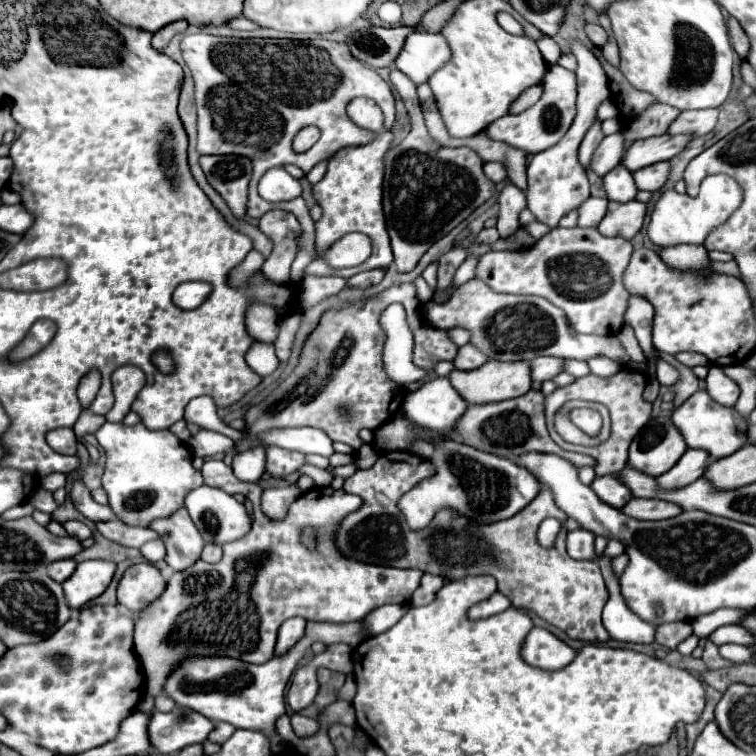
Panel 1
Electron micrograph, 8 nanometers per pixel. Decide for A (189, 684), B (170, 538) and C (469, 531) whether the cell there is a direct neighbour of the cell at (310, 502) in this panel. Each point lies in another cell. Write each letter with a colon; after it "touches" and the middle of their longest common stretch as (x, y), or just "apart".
A: touches (214, 656)
B: touches (185, 568)
C: touches (358, 559)

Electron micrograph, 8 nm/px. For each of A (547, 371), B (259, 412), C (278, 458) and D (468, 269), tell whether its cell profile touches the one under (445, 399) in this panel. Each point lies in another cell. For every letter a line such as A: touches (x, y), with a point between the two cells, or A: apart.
A: apart
B: touches (403, 399)
C: apart
D: apart

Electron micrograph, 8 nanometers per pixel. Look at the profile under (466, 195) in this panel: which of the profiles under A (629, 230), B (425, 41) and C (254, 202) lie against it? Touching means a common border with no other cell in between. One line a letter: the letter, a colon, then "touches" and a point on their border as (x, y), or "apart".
A: apart
B: touches (406, 74)
C: touches (393, 88)

